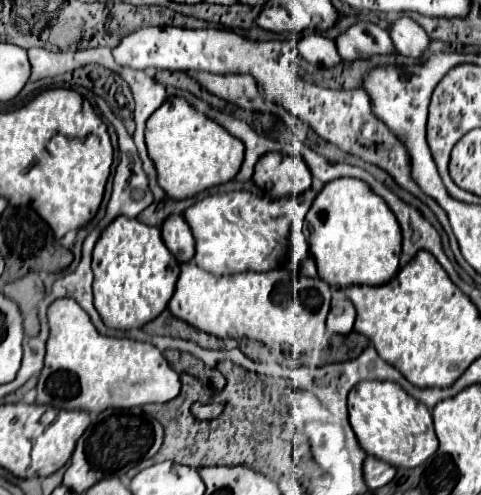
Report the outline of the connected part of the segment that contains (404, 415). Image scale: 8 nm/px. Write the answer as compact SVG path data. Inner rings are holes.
M366 380L366 382L356 384L348 394L348 414L350 414L350 424L354 428L354 434L362 446L362 450L368 456L380 458L380 460L384 460L396 468L416 468L436 452L438 442L436 442L436 434L432 430L432 416L430 416L428 408L422 402L414 402L394 382Z

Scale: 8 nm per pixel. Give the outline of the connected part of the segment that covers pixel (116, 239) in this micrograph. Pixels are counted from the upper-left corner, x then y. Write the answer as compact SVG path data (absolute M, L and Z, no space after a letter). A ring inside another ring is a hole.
M116 218L100 236L92 252L94 306L108 328L130 330L154 320L174 294L180 264L168 254L160 230L136 218Z

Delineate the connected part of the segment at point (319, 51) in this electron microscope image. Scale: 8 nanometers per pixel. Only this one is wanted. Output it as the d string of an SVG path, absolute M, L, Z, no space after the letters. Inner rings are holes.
M306 34L306 36L298 38L294 42L294 48L298 50L298 54L304 60L308 60L316 66L322 66L322 68L330 68L330 66L336 66L342 62L340 56L336 54L334 42L320 34Z

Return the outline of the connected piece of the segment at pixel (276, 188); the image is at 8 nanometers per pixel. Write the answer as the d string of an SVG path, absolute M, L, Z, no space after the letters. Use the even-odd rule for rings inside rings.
M270 152L260 158L258 172L254 172L256 186L266 190L270 198L298 196L306 192L312 184L308 166L300 156L284 156L280 152Z

